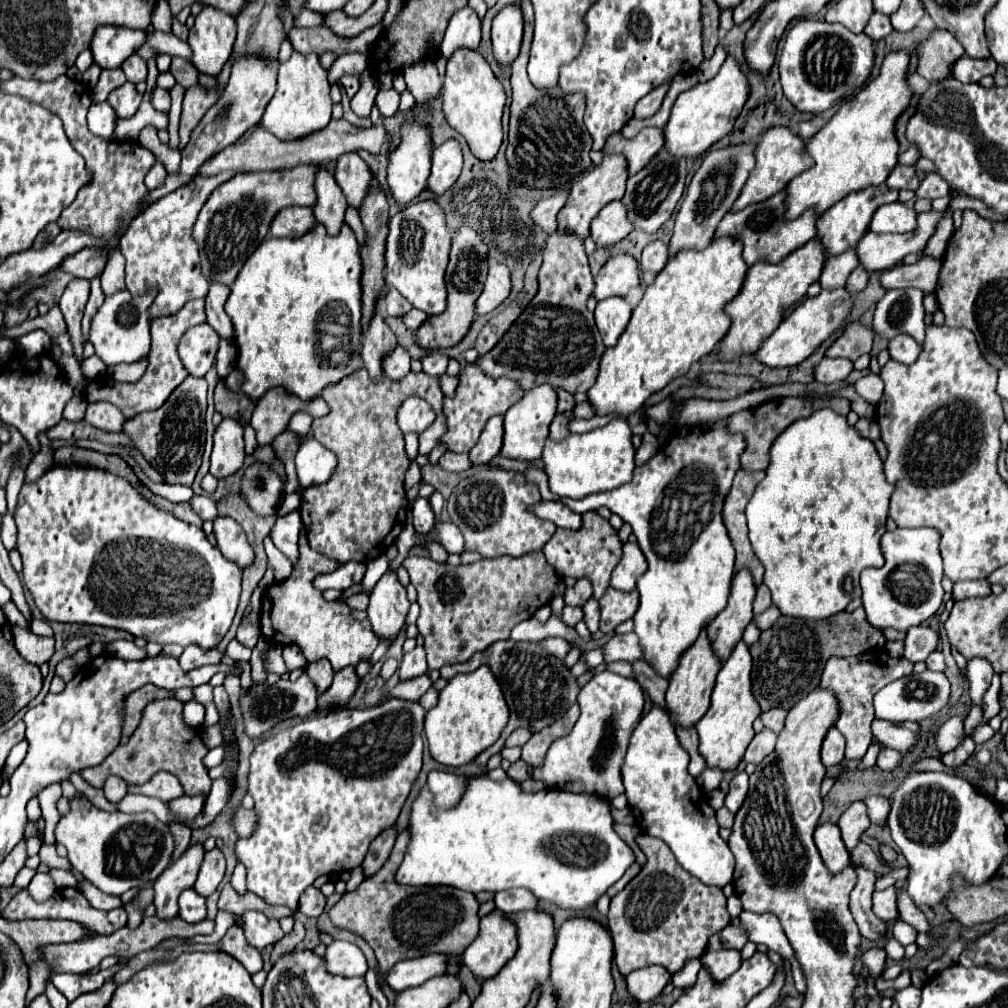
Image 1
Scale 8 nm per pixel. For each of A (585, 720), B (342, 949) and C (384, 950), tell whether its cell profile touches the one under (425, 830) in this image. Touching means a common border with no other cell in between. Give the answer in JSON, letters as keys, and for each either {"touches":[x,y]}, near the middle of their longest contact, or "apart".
{"A":{"touches":[579,793]},"B":"apart","C":{"touches":[423,885]}}

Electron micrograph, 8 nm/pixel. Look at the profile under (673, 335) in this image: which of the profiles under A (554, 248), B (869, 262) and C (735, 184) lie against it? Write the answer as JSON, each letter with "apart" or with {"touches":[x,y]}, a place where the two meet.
{"A":{"touches":[598,370]},"B":"apart","C":{"touches":[692,249]}}

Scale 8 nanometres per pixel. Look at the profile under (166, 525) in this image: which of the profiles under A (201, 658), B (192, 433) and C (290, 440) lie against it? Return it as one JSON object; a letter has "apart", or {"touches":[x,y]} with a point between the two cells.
{"A":{"touches":[200,645]},"B":"apart","C":"apart"}

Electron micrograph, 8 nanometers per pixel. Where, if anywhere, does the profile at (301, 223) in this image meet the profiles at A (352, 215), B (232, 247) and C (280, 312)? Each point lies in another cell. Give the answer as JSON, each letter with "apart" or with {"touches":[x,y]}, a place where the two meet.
{"A":"apart","B":{"touches":[282,209]},"C":{"touches":[291,238]}}

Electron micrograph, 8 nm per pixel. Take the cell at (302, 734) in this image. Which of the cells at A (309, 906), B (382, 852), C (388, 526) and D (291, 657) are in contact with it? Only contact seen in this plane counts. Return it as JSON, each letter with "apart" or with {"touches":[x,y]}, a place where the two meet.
{"A":{"touches":[301,894]},"B":{"touches":[373,840]},"C":"apart","D":"apart"}

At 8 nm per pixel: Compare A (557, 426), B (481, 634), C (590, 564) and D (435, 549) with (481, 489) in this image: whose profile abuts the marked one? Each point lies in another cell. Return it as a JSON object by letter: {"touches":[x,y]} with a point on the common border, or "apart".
{"A":"apart","B":{"touches":[510,554]},"C":{"touches":[548,539]},"D":"apart"}

